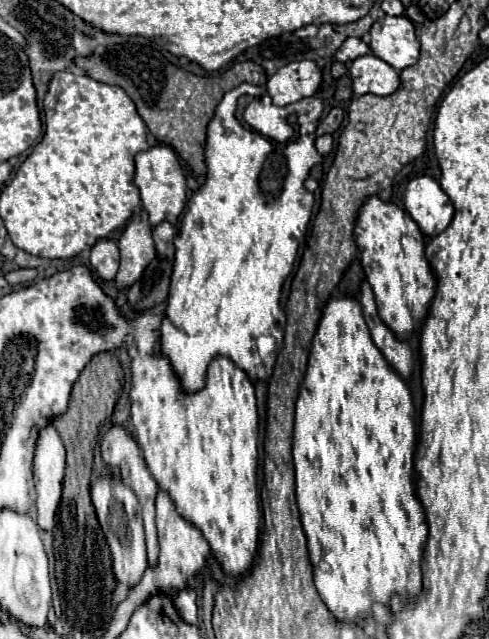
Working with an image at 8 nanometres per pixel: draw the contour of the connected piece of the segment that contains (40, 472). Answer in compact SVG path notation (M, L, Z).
M53 425L41 429L37 447L35 447L35 463L33 477L37 489L37 525L43 531L55 529L55 515L61 501L65 473L65 447Z

